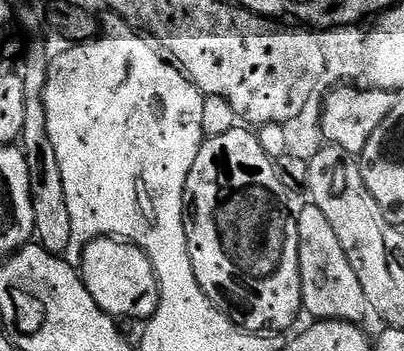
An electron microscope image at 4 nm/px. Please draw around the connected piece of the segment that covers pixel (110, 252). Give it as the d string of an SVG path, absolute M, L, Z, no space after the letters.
M96 238L82 247L78 273L94 304L113 320L140 318L147 320L156 311L156 273L137 246L118 238Z

